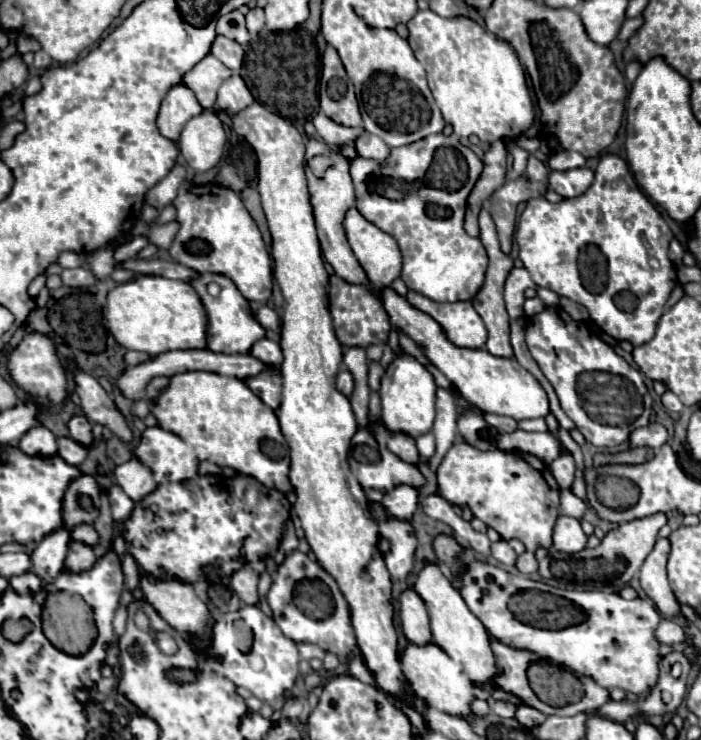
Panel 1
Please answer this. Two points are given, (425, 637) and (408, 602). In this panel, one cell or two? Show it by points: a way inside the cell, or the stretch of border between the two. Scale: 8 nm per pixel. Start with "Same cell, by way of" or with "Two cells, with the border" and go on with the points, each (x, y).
Same cell, by way of (412, 629)

